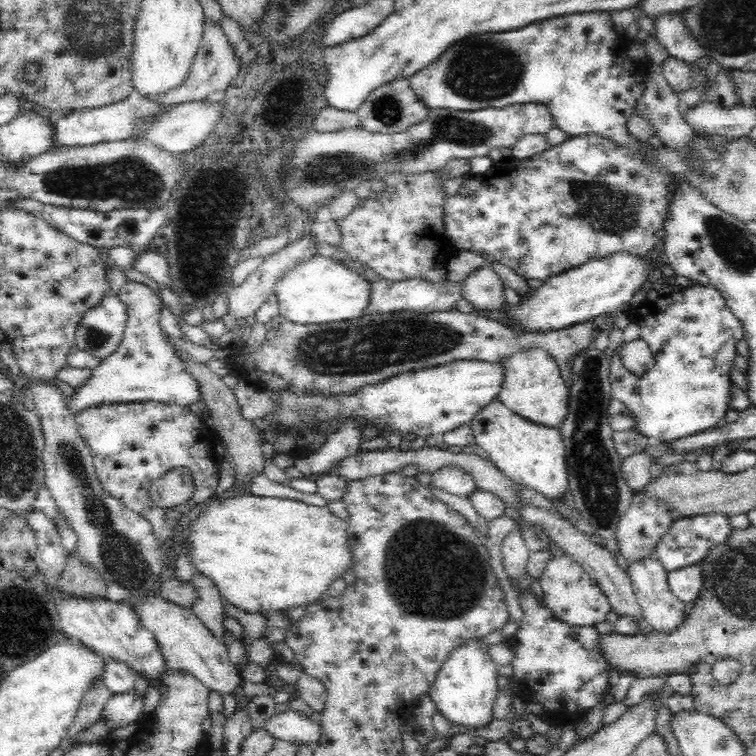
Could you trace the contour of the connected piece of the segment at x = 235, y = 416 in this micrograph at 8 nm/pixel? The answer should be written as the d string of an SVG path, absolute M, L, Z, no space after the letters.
M162 332L163 339L173 349L176 358L184 365L184 370L198 383L199 395L201 400L208 406L210 415L214 424L214 429L217 430L221 443L226 448L227 459L234 464L234 471L236 473L236 480L234 486L231 488L235 494L249 492L251 482L254 477L264 474L266 459L261 452L261 434L250 420L246 420L242 416L242 410L236 401L233 390L228 388L222 379L218 377L210 368L208 364L198 364L192 360L192 356L188 352L176 350L174 344L170 342L170 335Z

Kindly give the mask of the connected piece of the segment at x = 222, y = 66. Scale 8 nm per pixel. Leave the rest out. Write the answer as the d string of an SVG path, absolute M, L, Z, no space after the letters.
M205 22L202 42L194 55L186 80L184 80L180 86L176 86L172 90L149 94L145 97L152 104L164 104L166 106L206 101L207 97L210 96L212 92L218 92L218 90L227 91L239 71L240 60L234 52L234 49L232 49L228 37L224 34L220 25L214 22Z

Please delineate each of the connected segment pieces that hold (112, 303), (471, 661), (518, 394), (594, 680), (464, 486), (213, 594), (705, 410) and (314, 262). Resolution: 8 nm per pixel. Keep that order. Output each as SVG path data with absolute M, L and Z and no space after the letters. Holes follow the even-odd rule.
M106 294L99 305L89 308L75 332L75 347L98 360L114 354L127 325L125 304L116 294Z
M482 637L464 639L448 653L447 659L440 665L438 674L429 688L428 696L436 706L437 712L440 712L444 718L448 718L458 725L471 729L488 725L493 720L492 707L497 700L499 692L496 686L498 668L498 665L490 658L490 646L484 644Z
M540 347L519 348L502 357L498 398L507 408L538 425L559 428L568 414L569 388L560 375L556 359Z
M511 581L519 592L519 603L524 612L512 650L515 695L523 704L540 704L543 712L554 717L557 724L575 724L602 700L610 688L606 684L610 684L611 666L605 663L595 645L599 632L594 627L573 627L556 620L531 590L521 590Z
M444 465L431 474L434 487L447 493L470 497L477 489L477 481L472 474L458 465Z
M194 572L190 579L190 586L197 596L190 606L194 616L203 626L207 628L216 640L224 643L227 630L224 627L225 608L223 602L225 599L216 588L216 585L207 578L200 576L199 572Z
M691 284L682 290L660 296L656 301L646 300L628 312L629 320L623 330L623 339L606 360L611 382L611 395L622 402L634 419L635 431L646 440L670 445L674 440L695 436L715 428L726 416L732 400L732 370L736 343L743 338L743 329L722 295L712 287ZM644 339L654 353L655 364L643 375L634 374L622 364L621 348L630 341Z
M319 254L300 261L283 272L274 283L273 293L278 300L279 315L294 324L339 323L360 317L368 304L369 282L358 272L342 263Z

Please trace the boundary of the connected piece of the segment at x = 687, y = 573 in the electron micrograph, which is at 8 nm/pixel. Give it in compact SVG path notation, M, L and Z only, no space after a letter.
M700 564L667 572L670 592L680 602L694 602L701 589Z

